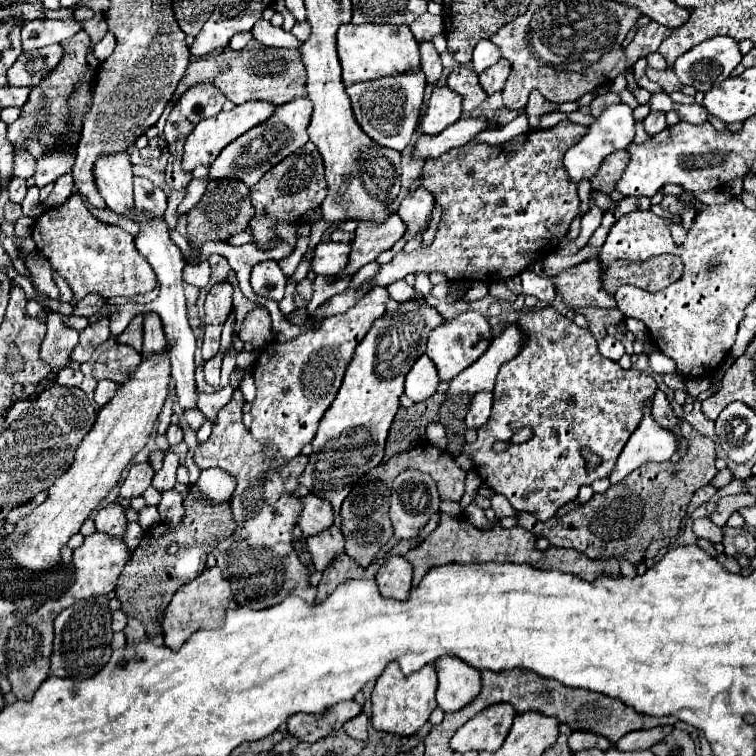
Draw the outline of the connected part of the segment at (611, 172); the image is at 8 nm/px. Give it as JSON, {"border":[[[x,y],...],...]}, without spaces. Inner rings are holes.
{"border":[[[624,149],[608,155],[604,159],[602,167],[598,169],[598,175],[594,175],[594,179],[590,179],[592,189],[598,189],[598,191],[602,191],[606,195],[612,193],[616,181],[620,179],[620,175],[622,175],[622,171],[626,167],[626,163],[628,163],[628,151],[624,151]]]}

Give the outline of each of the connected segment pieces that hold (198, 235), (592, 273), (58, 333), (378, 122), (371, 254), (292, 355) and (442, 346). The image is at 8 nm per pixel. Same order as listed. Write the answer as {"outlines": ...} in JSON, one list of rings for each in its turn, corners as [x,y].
{"outlines":[[[[220,179],[210,181],[202,199],[186,213],[188,217],[188,237],[192,239],[192,249],[200,249],[206,241],[228,241],[236,233],[248,227],[248,221],[254,215],[250,203],[250,189],[238,179]]],[[[592,257],[568,271],[550,277],[556,285],[556,293],[562,297],[562,303],[568,309],[578,307],[606,307],[616,309],[616,299],[602,289],[600,283],[600,263],[598,257]]],[[[50,313],[46,317],[46,325],[48,325],[48,333],[44,337],[40,357],[46,363],[50,363],[52,371],[58,371],[66,367],[70,349],[74,349],[78,343],[78,331],[66,327],[58,313]]],[[[410,69],[398,75],[386,75],[382,79],[362,81],[356,85],[346,87],[346,93],[352,101],[352,111],[358,121],[358,125],[364,129],[364,133],[374,139],[382,147],[390,147],[396,151],[404,151],[404,147],[410,143],[412,133],[418,123],[420,105],[424,99],[426,79],[420,69]]],[[[396,211],[384,219],[384,223],[358,223],[356,239],[352,241],[352,253],[346,269],[340,275],[354,275],[362,265],[374,261],[378,253],[392,249],[392,245],[404,235],[404,223]]],[[[372,287],[360,303],[342,315],[324,319],[318,329],[306,331],[290,341],[272,341],[254,363],[256,399],[252,403],[252,437],[264,445],[262,457],[282,469],[300,449],[312,441],[318,421],[334,401],[344,373],[354,357],[356,345],[364,339],[374,319],[386,313],[388,289]]],[[[468,311],[460,317],[456,317],[454,321],[448,321],[440,327],[436,327],[426,343],[426,353],[428,357],[434,361],[436,369],[438,369],[438,377],[440,381],[450,381],[454,379],[460,371],[464,371],[466,367],[470,367],[488,347],[490,343],[490,325],[486,321],[484,315]]]]}

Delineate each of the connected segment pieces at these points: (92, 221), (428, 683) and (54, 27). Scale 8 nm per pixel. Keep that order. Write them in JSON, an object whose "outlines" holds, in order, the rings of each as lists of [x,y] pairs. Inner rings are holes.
{"outlines":[[[[72,193],[66,203],[62,203],[60,207],[48,209],[44,211],[32,225],[32,239],[36,243],[36,249],[42,251],[42,255],[52,263],[52,269],[56,269],[70,285],[70,289],[74,291],[74,295],[78,299],[86,297],[88,293],[98,293],[104,299],[106,297],[138,297],[138,295],[146,295],[156,287],[156,275],[150,267],[150,263],[138,253],[138,249],[134,247],[134,239],[130,233],[126,233],[122,227],[116,225],[108,225],[98,221],[86,207],[82,195]]],[[[388,663],[384,673],[378,677],[376,687],[372,691],[372,725],[378,731],[392,733],[392,735],[414,735],[436,709],[436,671],[432,665],[422,667],[412,675],[402,675],[398,663]]],[[[32,19],[22,25],[22,51],[34,51],[44,45],[62,43],[70,39],[82,25],[76,19],[70,19],[70,25],[62,25],[62,21],[52,19]]]]}

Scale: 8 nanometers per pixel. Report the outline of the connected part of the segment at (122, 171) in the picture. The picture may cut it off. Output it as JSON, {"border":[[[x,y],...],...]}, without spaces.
{"border":[[[128,153],[100,155],[94,163],[94,183],[106,207],[118,215],[126,215],[134,205],[132,195],[132,163]]]}

